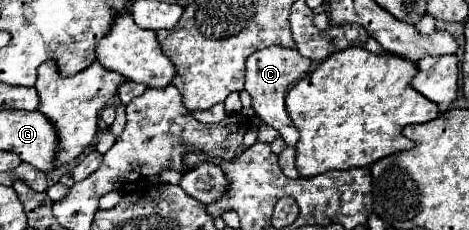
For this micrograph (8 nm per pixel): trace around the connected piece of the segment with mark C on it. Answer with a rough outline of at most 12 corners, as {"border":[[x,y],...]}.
{"border":[[269,46],[247,60],[245,90],[255,114],[283,134],[299,132],[287,90],[309,72],[297,50]]}

